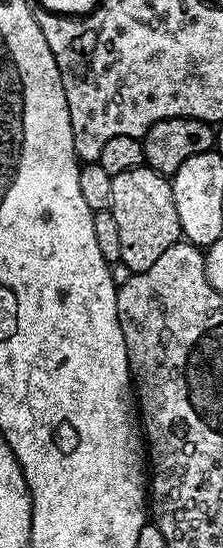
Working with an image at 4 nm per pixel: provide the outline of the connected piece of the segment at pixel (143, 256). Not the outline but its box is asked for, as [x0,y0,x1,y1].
[110,165,182,273]

